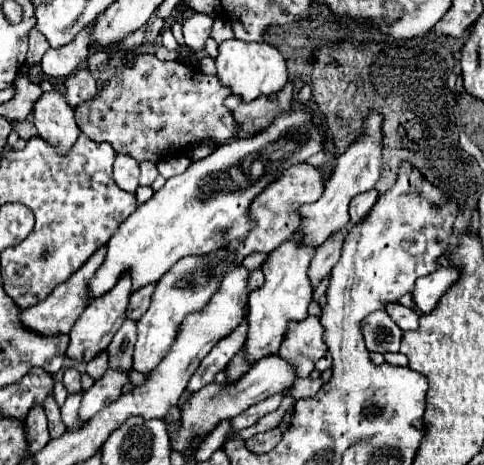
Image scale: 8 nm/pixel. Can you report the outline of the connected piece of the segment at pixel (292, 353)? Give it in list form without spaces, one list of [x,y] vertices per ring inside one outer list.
[[[308,316],[304,322],[290,324],[290,330],[280,346],[280,354],[286,358],[286,362],[290,362],[298,378],[308,378],[314,370],[314,364],[326,354],[328,348],[322,332],[324,328],[314,316]]]

